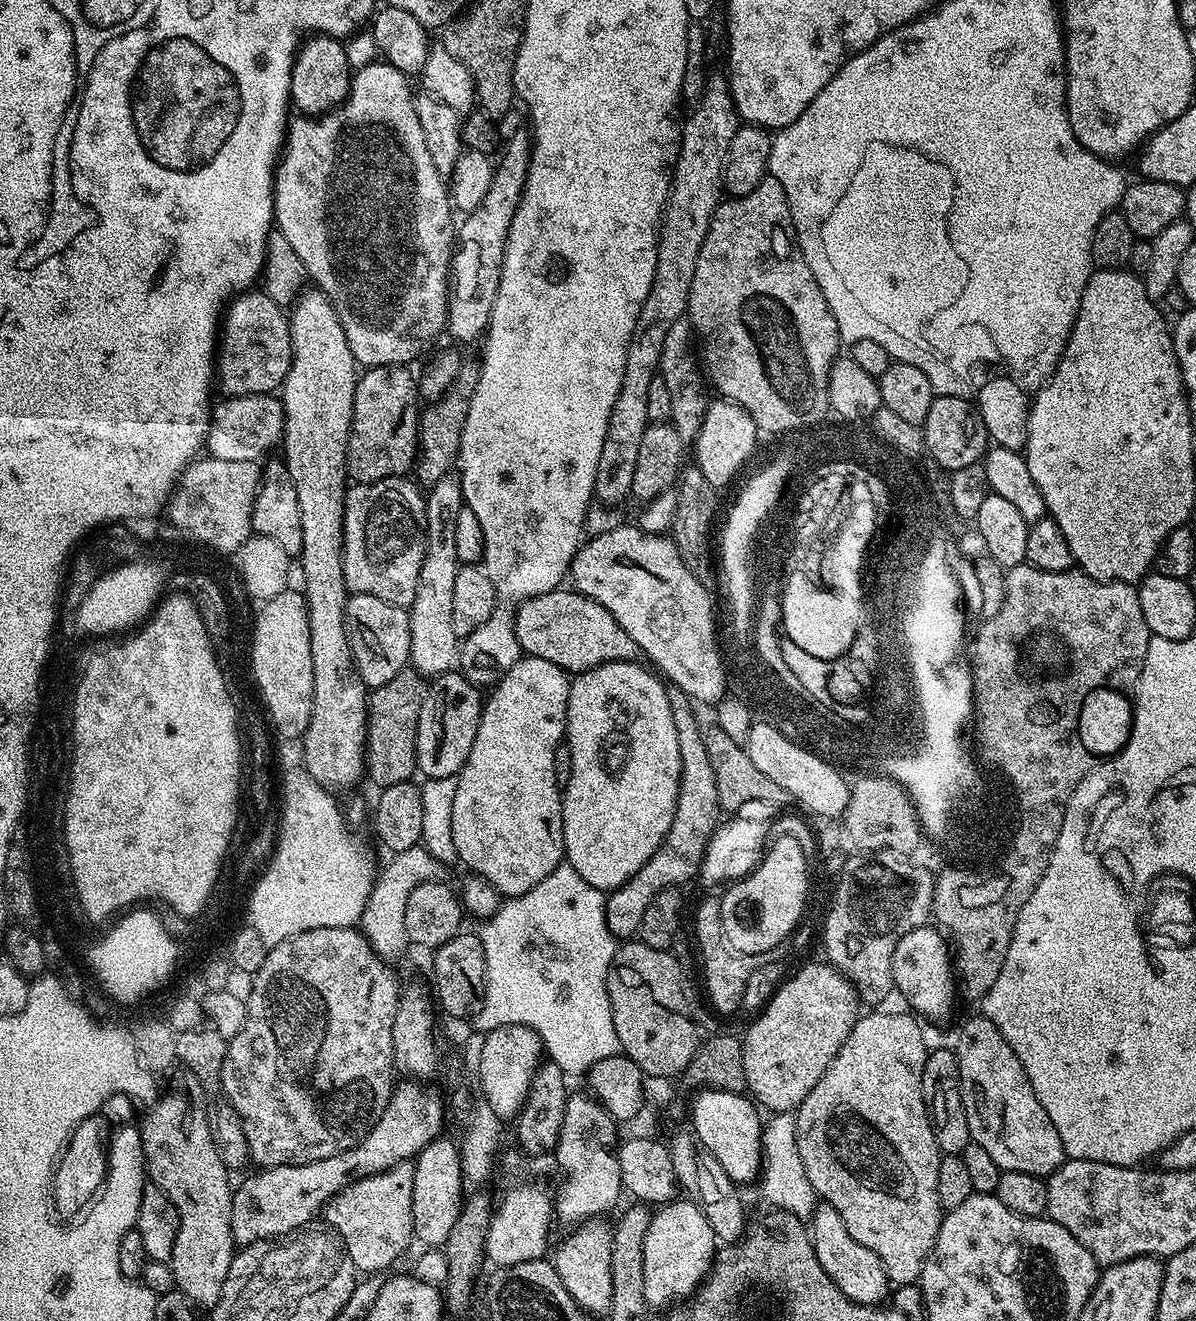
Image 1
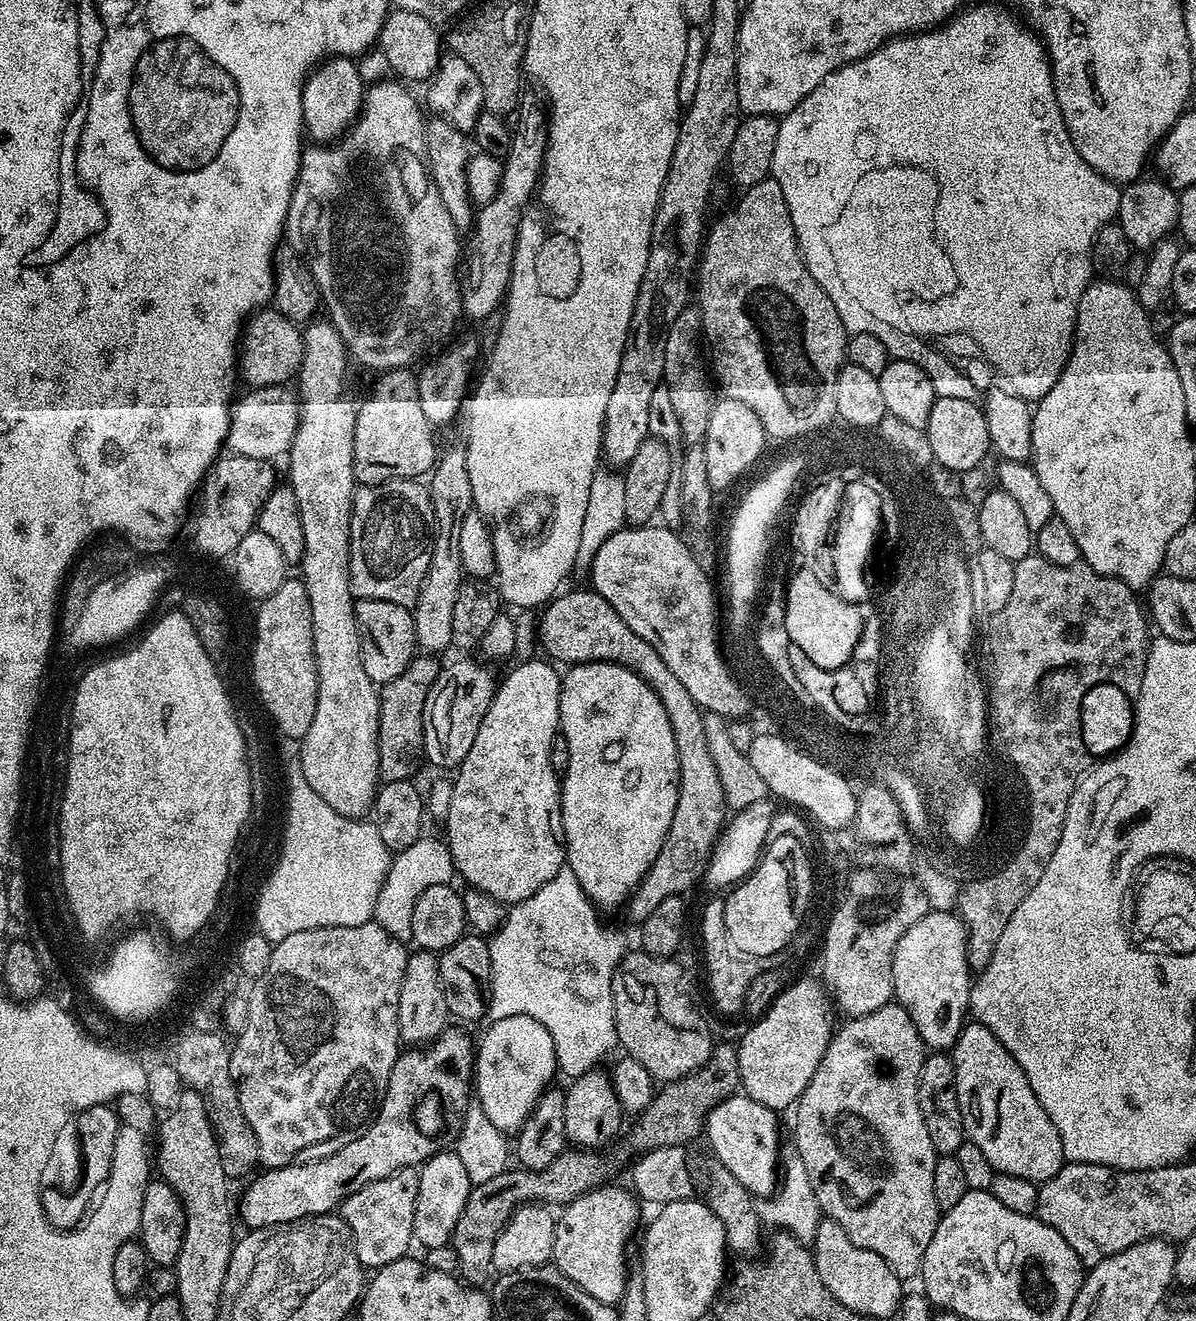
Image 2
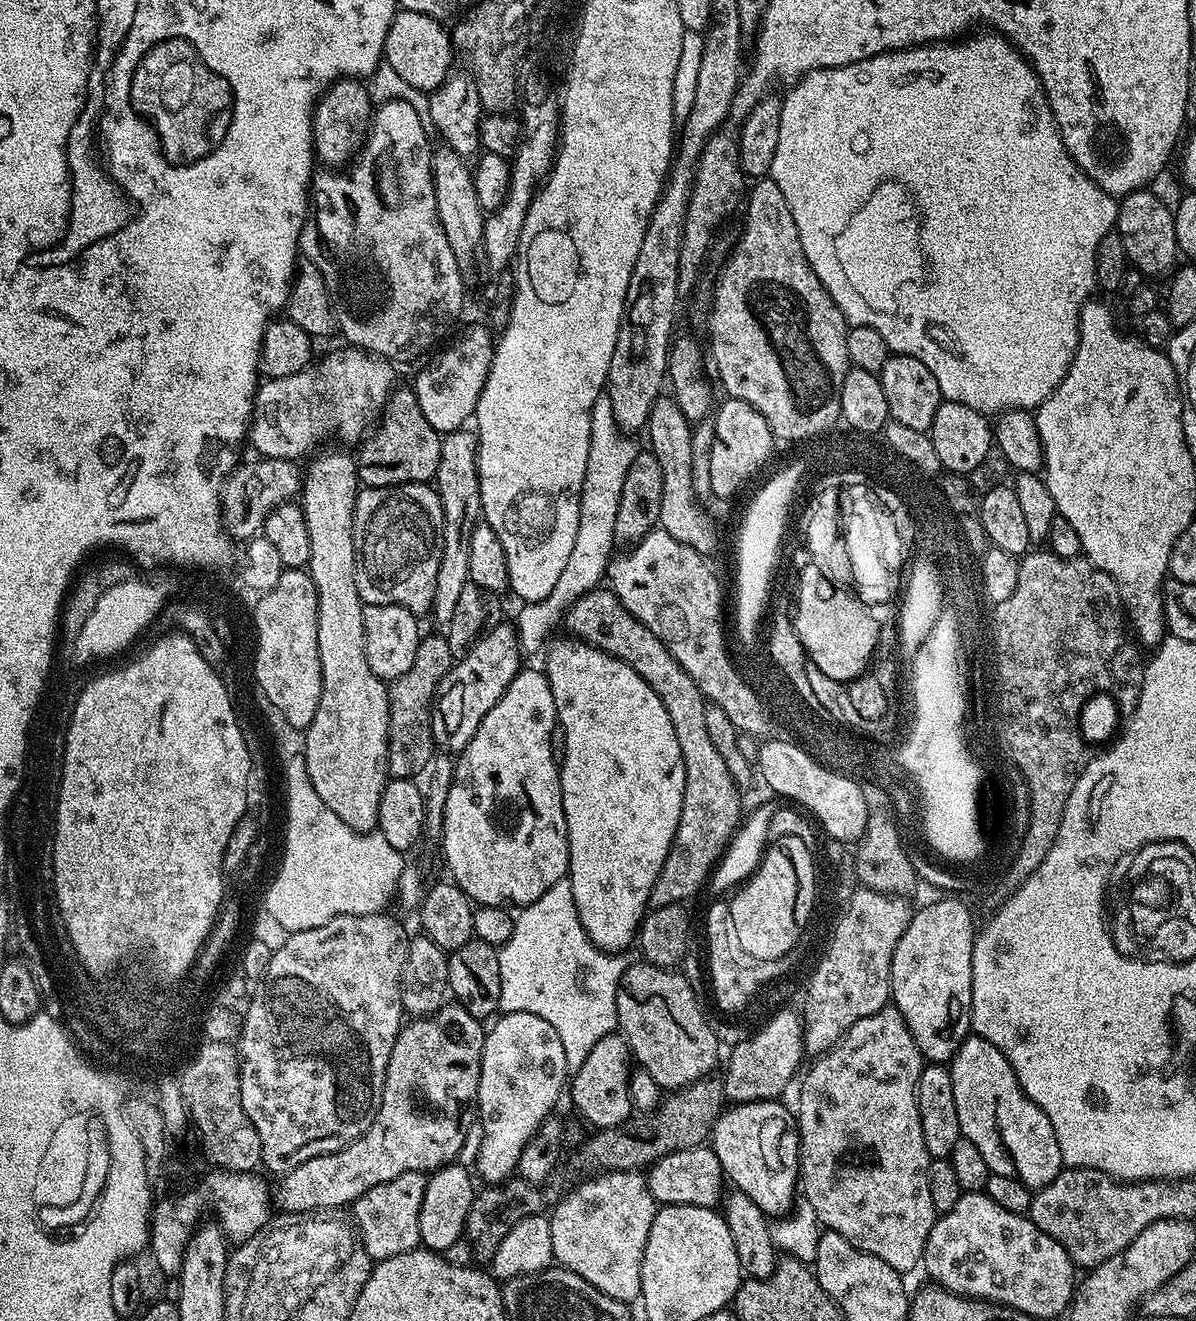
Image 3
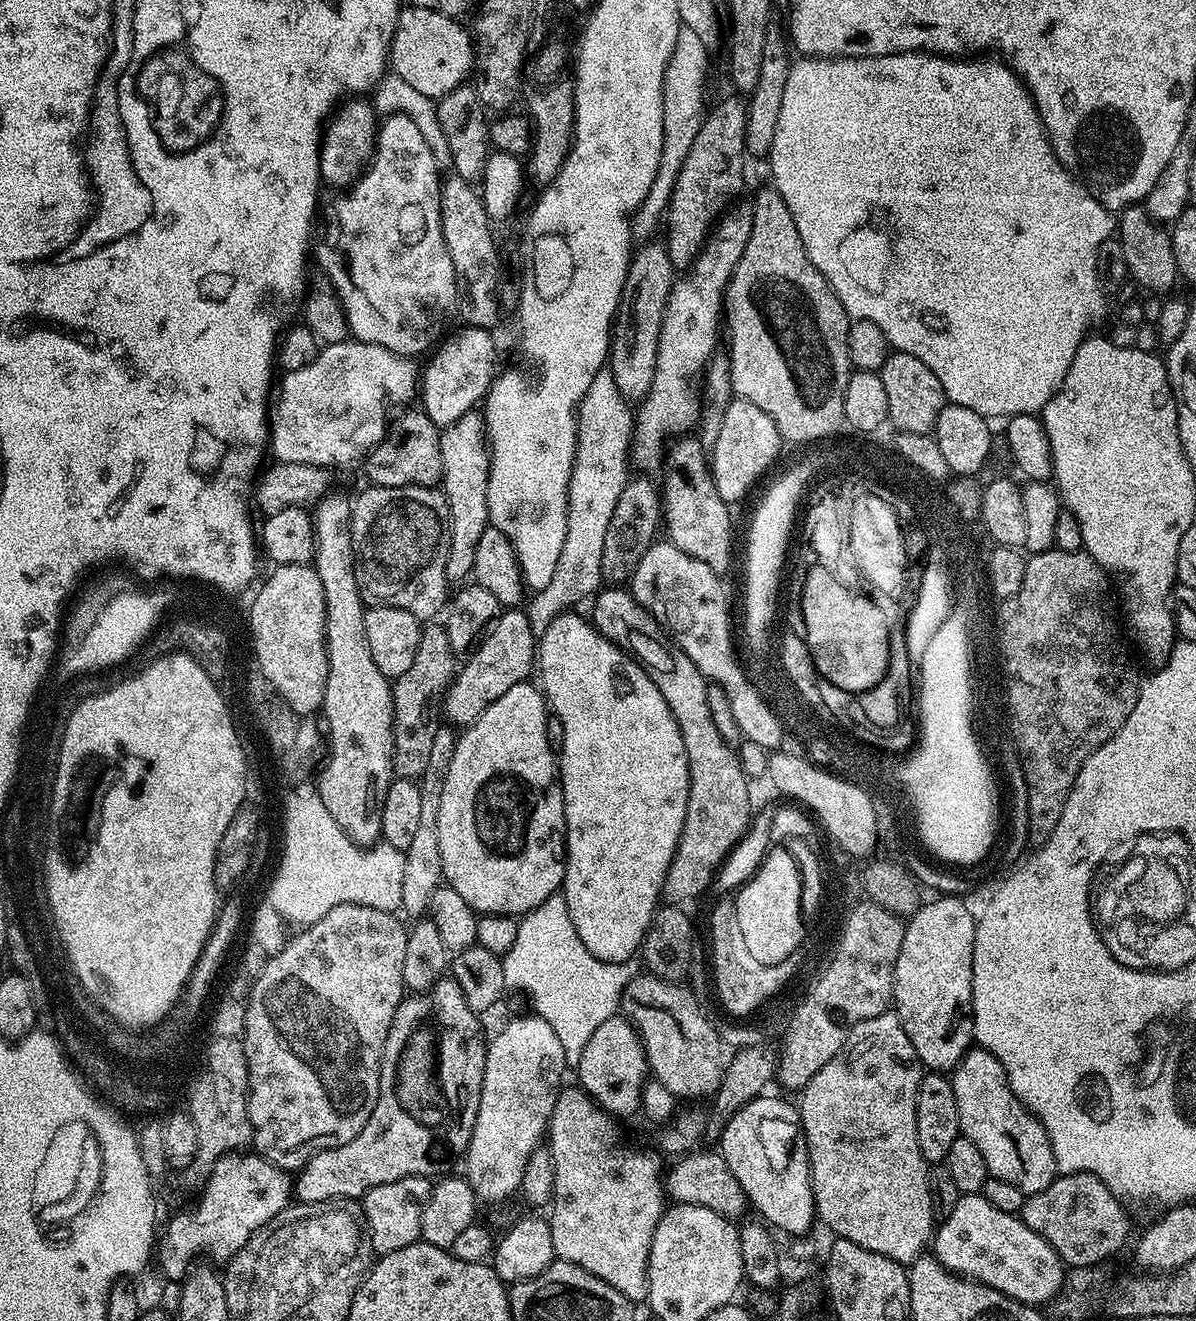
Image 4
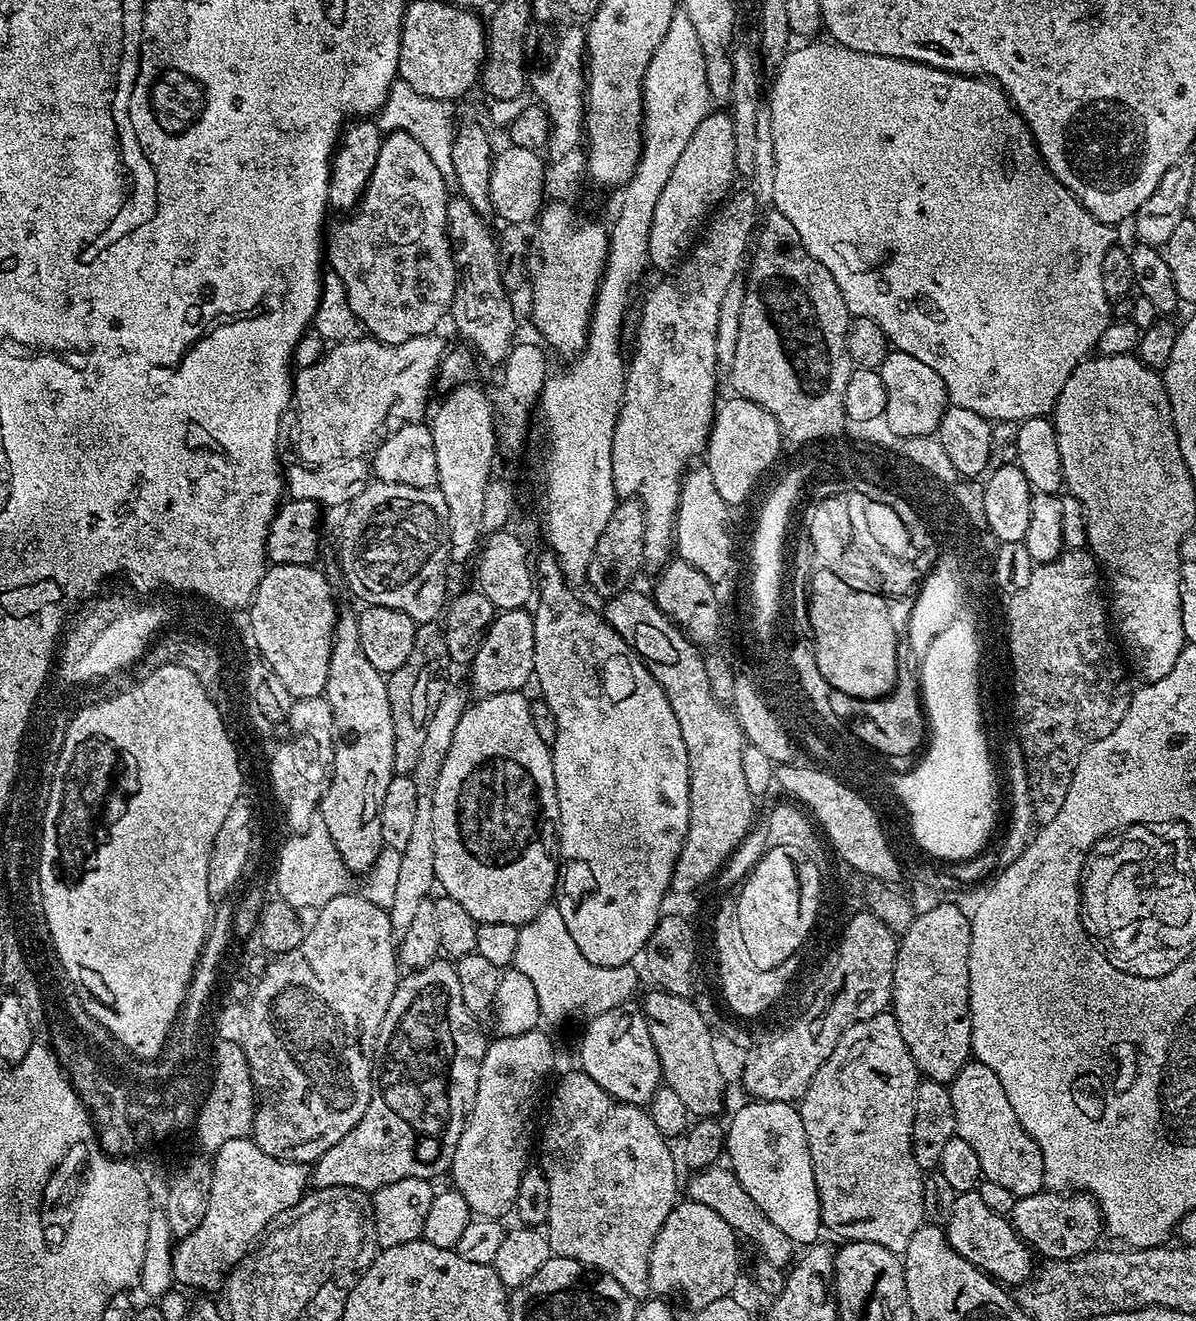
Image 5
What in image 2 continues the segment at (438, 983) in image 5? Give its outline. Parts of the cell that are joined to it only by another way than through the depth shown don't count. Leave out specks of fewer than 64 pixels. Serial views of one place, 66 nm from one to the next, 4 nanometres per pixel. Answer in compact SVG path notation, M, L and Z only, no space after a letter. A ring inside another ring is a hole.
M445 1030L435 1040L423 1046L412 1046L401 1051L400 1057L394 1062L394 1070L390 1070L390 1082L386 1086L384 1101L376 1109L371 1124L356 1139L346 1142L342 1150L305 1164L291 1164L285 1168L261 1171L251 1181L253 1184L245 1190L240 1204L238 1200L239 1223L241 1220L245 1229L260 1230L263 1224L287 1226L296 1220L304 1220L307 1216L335 1213L344 1199L362 1190L362 1186L378 1182L403 1168L416 1168L434 1154L445 1151L455 1141L463 1126L464 1112L474 1092L477 1051L474 1040L466 1033L452 1031Z

